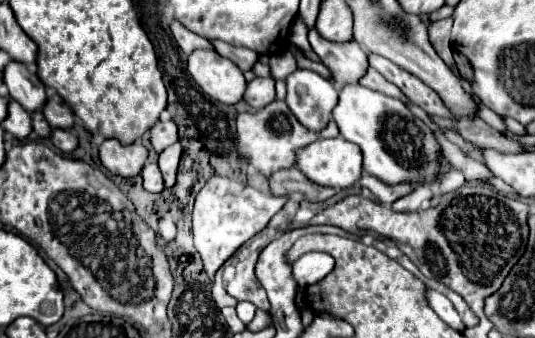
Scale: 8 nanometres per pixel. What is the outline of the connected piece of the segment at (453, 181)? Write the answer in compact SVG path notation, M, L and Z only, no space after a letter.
M452 169L448 174L445 174L440 181L440 189L443 194L453 192L463 186L465 179L460 170Z

